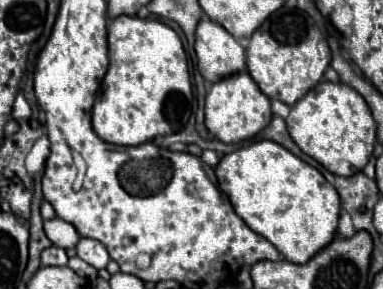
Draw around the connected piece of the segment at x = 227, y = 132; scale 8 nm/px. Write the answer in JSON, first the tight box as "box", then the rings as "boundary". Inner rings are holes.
{"box":[206,72,270,144],"boundary":[[[240,72],[212,84],[212,88],[206,94],[206,128],[210,130],[210,134],[214,134],[218,140],[226,144],[250,140],[260,130],[264,130],[270,124],[270,120],[270,98],[258,90],[248,72]]]}

